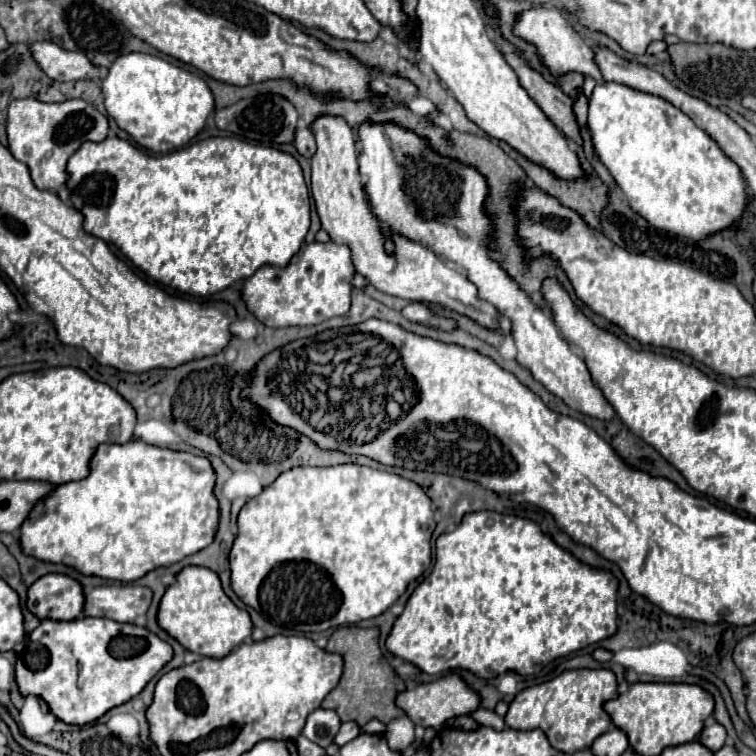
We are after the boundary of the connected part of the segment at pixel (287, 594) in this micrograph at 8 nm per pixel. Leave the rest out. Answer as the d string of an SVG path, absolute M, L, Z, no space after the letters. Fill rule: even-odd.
M335 465L335 467L295 467L277 477L275 483L263 489L261 495L247 501L247 505L241 509L237 519L237 539L233 543L229 561L231 561L231 585L233 591L239 595L239 599L245 605L251 605L255 611L263 611L263 617L279 627L301 631L301 633L313 633L313 631L327 631L341 625L353 625L363 619L373 619L381 613L385 613L413 583L419 579L425 569L431 565L431 535L435 531L435 519L431 509L431 499L425 495L425 491L395 473L361 467L361 465Z

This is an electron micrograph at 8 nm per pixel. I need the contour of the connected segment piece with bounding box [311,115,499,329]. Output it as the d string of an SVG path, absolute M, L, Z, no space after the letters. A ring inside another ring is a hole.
M319 115L311 123L311 131L317 143L317 151L311 157L311 189L317 213L321 215L321 225L329 233L331 241L351 249L355 271L361 273L375 289L387 295L395 295L407 301L439 303L475 319L483 327L495 329L499 325L497 309L477 297L477 287L459 269L441 261L427 247L401 235L395 237L395 255L385 253L385 239L379 231L379 221L371 213L371 207L365 199L363 179L357 167L355 135L347 121L339 115Z

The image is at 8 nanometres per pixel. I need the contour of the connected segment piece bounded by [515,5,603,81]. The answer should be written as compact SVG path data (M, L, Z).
M537 5L529 11L523 11L521 17L515 23L515 35L523 37L525 41L533 43L539 47L539 55L545 61L545 65L551 69L553 75L559 73L569 73L569 71L579 71L583 75L591 75L595 81L603 81L601 73L593 61L593 51L589 45L583 41L583 37L573 29L569 19L555 7L547 5Z

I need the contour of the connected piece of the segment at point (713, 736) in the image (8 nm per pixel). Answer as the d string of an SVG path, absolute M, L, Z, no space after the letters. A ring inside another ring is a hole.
M707 721L705 729L703 729L701 735L699 735L699 741L701 741L705 747L709 747L711 751L719 751L719 749L723 747L723 743L725 743L725 737L727 737L727 731L725 731L725 727L723 727L721 723L717 723L717 721Z

